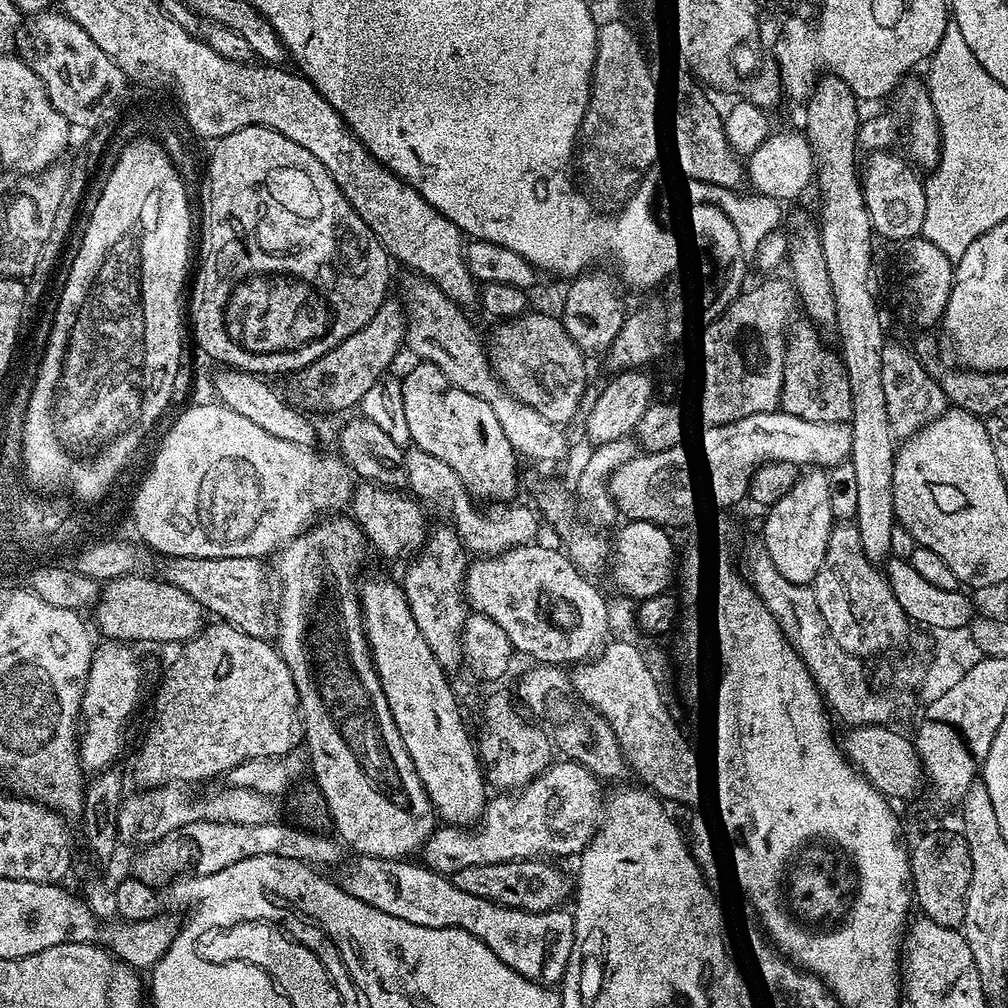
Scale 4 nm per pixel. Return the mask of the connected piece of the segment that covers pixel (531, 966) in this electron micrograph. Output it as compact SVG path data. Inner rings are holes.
M357 855L355 859L356 864L339 869L341 872L338 877L340 888L346 894L350 894L352 899L361 900L369 908L382 910L382 914L386 914L390 918L398 918L402 922L410 922L414 926L461 928L472 934L474 938L481 940L502 963L510 970L517 972L519 976L535 980L545 986L556 986L563 981L576 934L571 911L563 912L564 908L559 906L548 912L532 913L495 904L486 898L458 890L449 877L442 876L439 872L432 872L420 862L410 864L412 862L406 858L403 860L379 860L376 856Z

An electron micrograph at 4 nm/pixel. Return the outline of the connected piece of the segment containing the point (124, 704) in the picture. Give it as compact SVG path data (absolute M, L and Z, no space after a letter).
M120 642L105 643L105 648L97 647L92 653L92 665L82 698L82 735L80 736L80 762L85 769L101 770L113 767L116 759L124 752L124 731L140 704L140 664L131 652L131 647Z

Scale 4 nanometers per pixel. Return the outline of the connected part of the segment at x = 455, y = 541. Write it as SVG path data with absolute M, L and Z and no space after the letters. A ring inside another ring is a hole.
M445 526L431 532L432 529L427 533L419 551L407 561L409 564L404 568L402 589L410 614L414 616L414 622L418 622L418 630L422 630L422 638L426 638L430 650L434 650L434 658L438 658L446 670L453 670L462 664L462 633L466 619L462 581L466 559L455 528Z

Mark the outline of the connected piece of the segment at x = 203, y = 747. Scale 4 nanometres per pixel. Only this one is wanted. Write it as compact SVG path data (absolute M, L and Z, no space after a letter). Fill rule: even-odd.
M212 623L179 649L180 657L169 666L156 692L156 717L140 753L132 760L132 780L137 789L188 786L191 780L223 777L242 762L291 752L301 739L298 692L279 651L273 645L271 648L267 639L246 634L233 624Z

